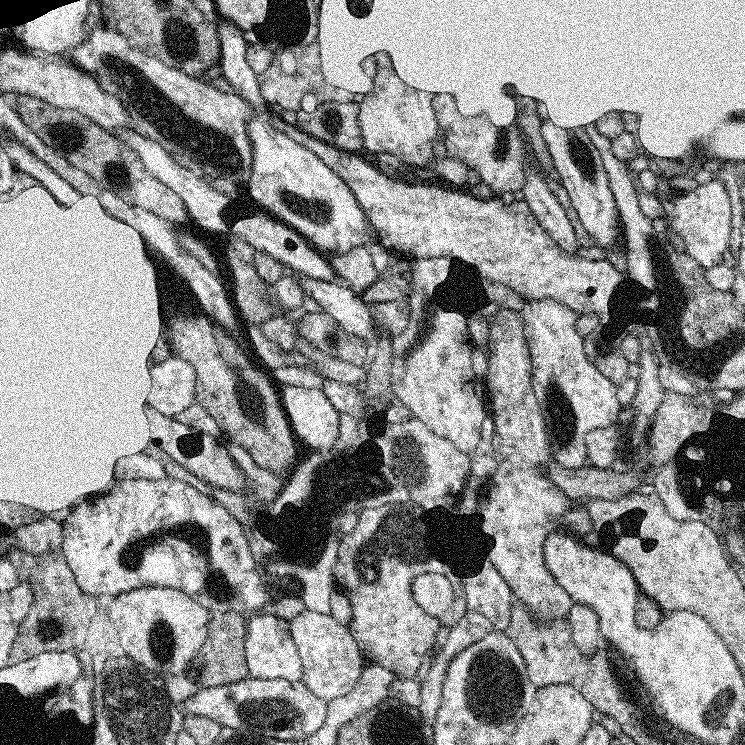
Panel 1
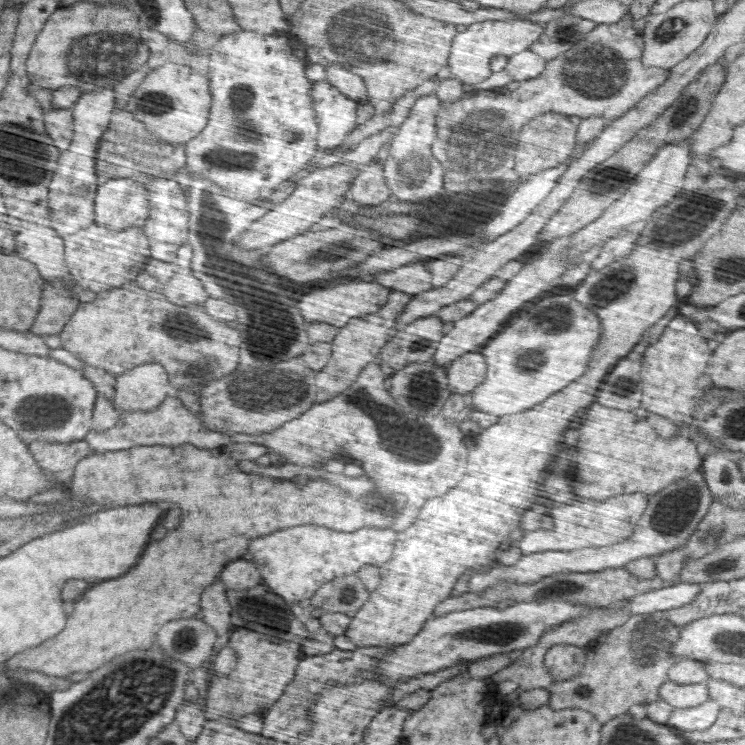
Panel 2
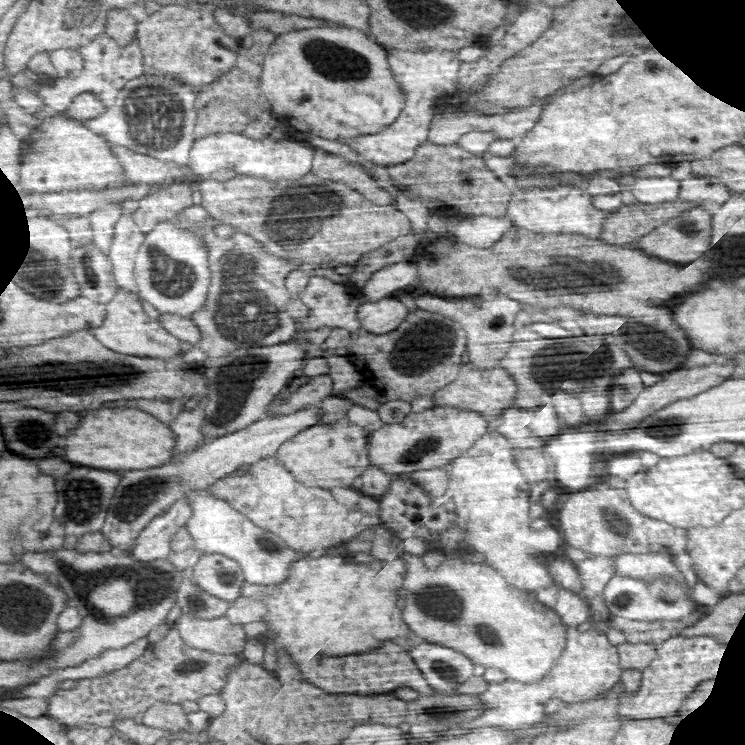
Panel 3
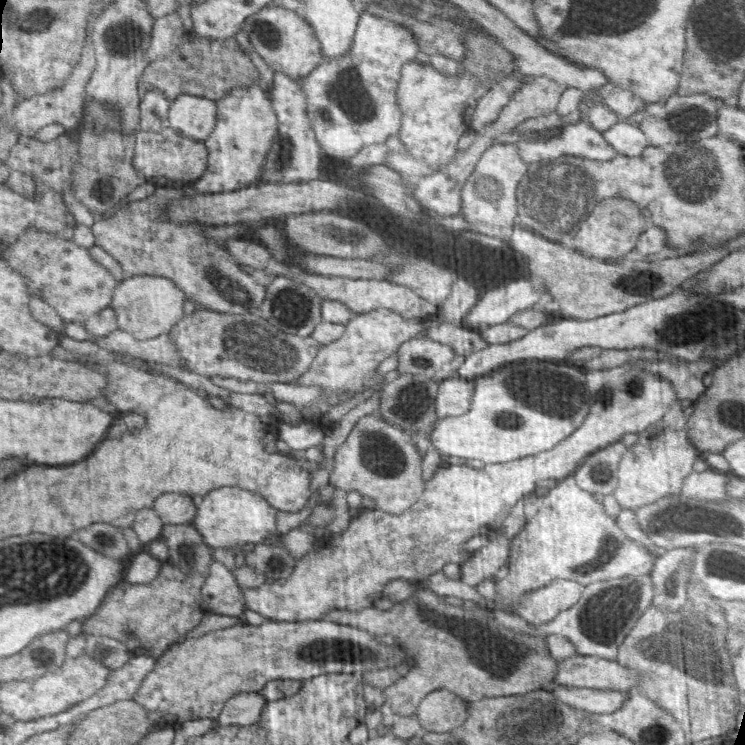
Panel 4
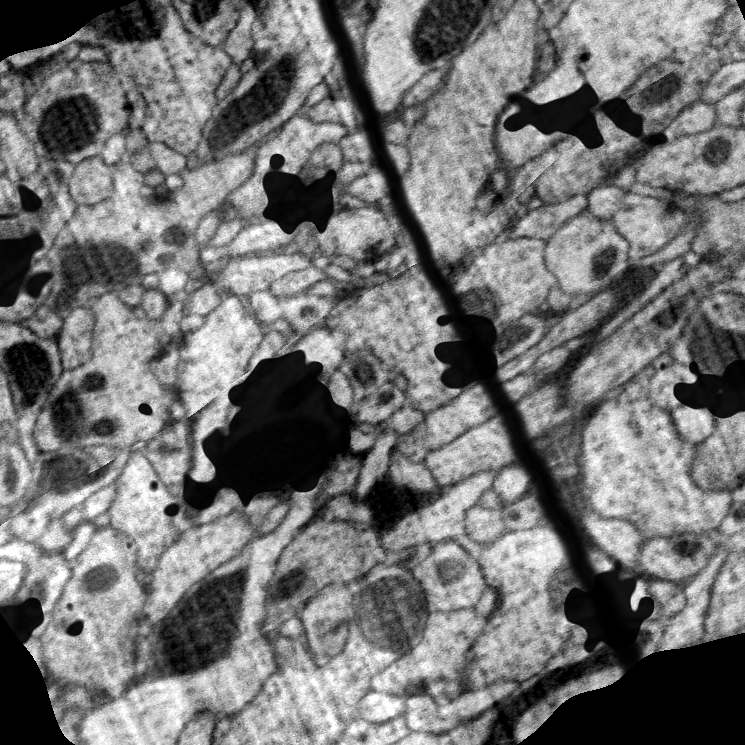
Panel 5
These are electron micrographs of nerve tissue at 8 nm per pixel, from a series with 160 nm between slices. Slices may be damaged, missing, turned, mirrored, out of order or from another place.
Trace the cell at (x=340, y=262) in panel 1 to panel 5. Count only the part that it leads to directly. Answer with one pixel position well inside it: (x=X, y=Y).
(x=339, y=398)

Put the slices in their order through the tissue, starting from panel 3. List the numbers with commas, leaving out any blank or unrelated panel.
3, 1, 2, 4, 5

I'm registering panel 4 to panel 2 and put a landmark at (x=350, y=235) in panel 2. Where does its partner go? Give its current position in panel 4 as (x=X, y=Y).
(x=403, y=236)

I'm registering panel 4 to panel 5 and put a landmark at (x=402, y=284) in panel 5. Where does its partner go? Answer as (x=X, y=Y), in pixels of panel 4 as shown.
(x=327, y=426)

